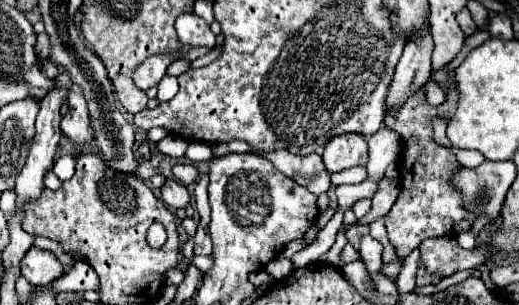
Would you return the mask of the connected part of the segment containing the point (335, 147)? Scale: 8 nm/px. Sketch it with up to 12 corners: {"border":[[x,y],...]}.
{"border":[[355,134],[329,140],[323,164],[341,172],[367,164],[367,140]]}

